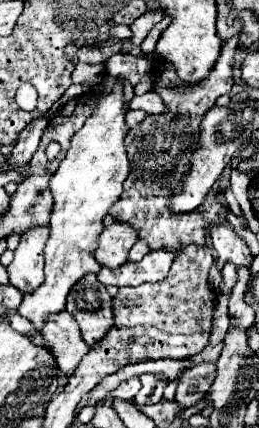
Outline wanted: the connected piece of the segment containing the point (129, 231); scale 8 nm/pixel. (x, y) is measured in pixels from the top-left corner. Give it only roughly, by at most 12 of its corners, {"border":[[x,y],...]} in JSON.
{"border":[[127,223],[103,229],[91,253],[103,267],[127,261],[137,231]]}

